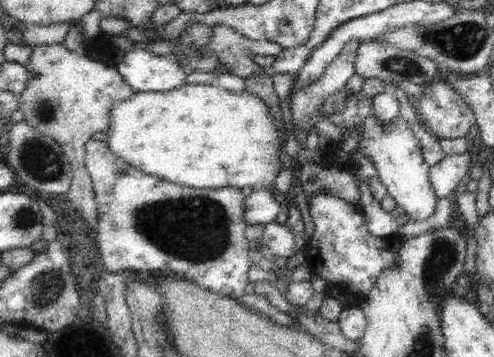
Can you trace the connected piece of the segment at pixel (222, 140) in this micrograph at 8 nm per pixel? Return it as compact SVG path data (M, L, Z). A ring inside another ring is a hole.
M210 82L207 85L202 84L183 84L177 89L172 89L166 92L135 92L132 98L129 100L123 100L122 102L112 105L109 114L109 123L106 129L107 137L106 141L107 147L124 163L128 163L131 167L143 171L151 176L159 177L163 181L171 181L171 183L179 183L179 185L187 185L187 187L195 189L223 189L228 187L239 188L250 186L254 189L264 189L275 183L275 179L279 175L279 151L277 151L277 145L285 143L287 139L282 137L280 129L276 127L276 119L271 117L266 103L247 91L243 93L233 93L227 91L215 83Z

